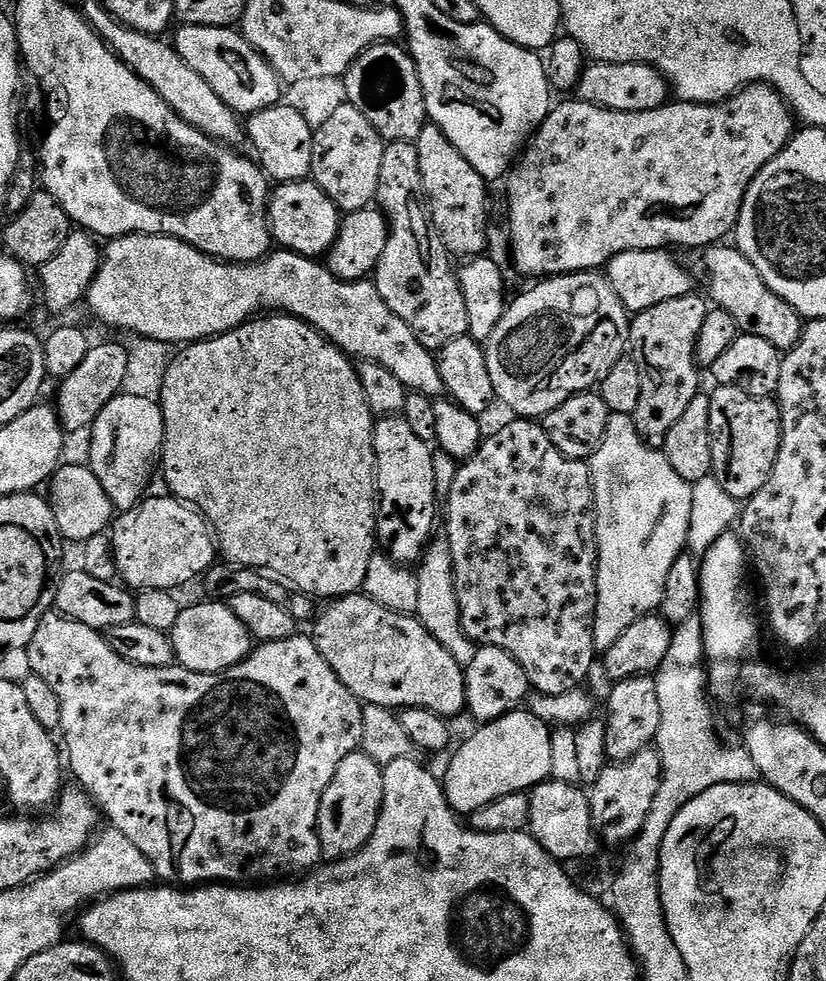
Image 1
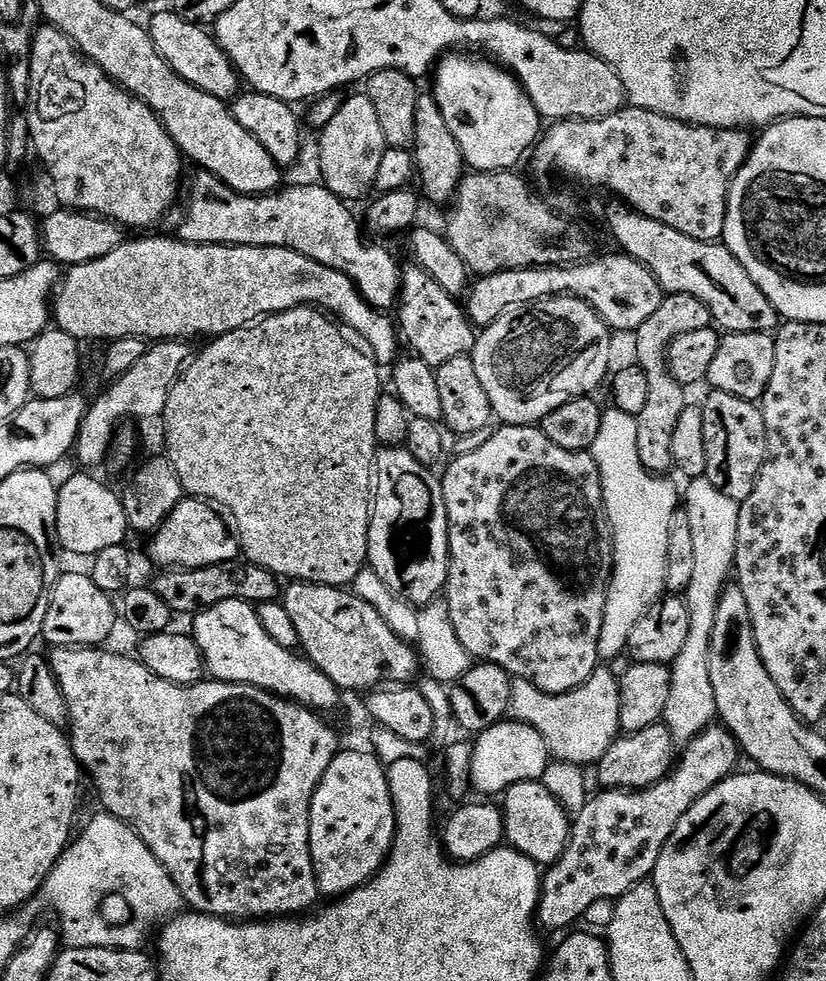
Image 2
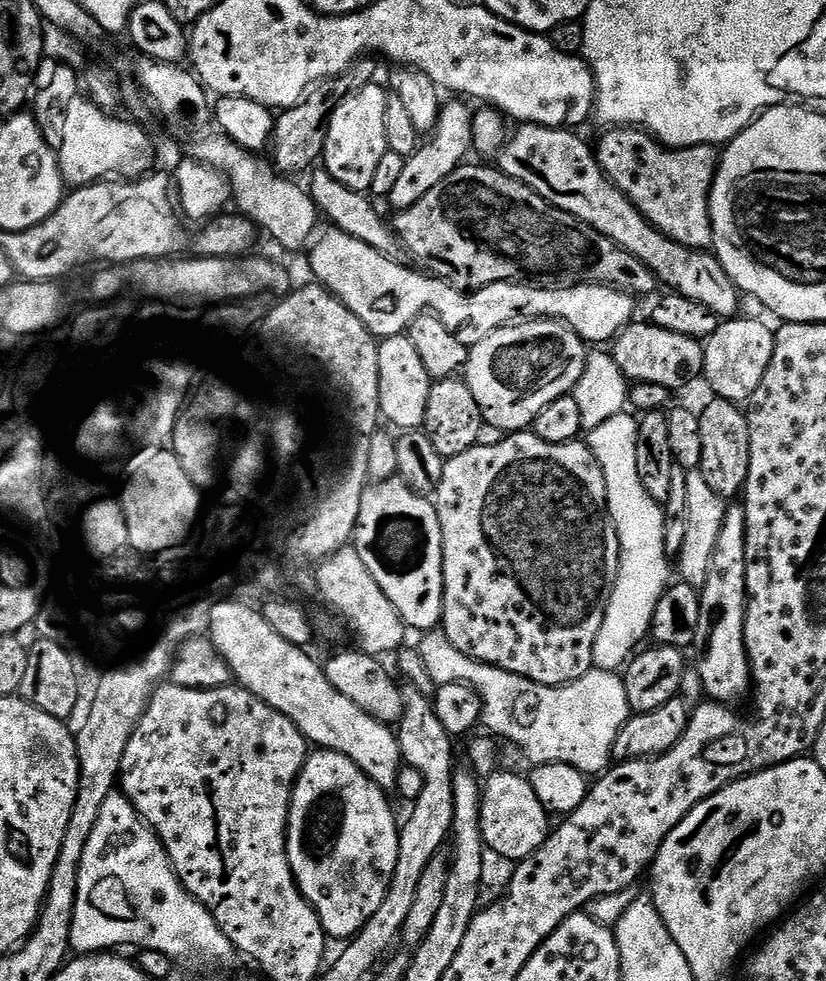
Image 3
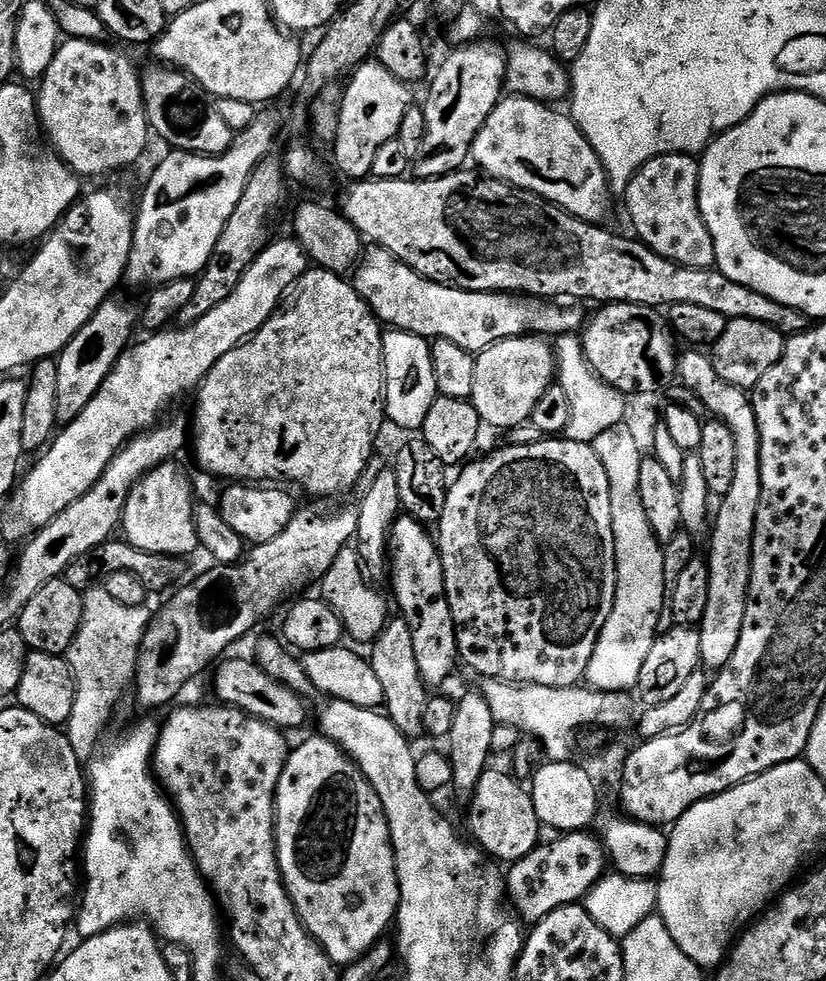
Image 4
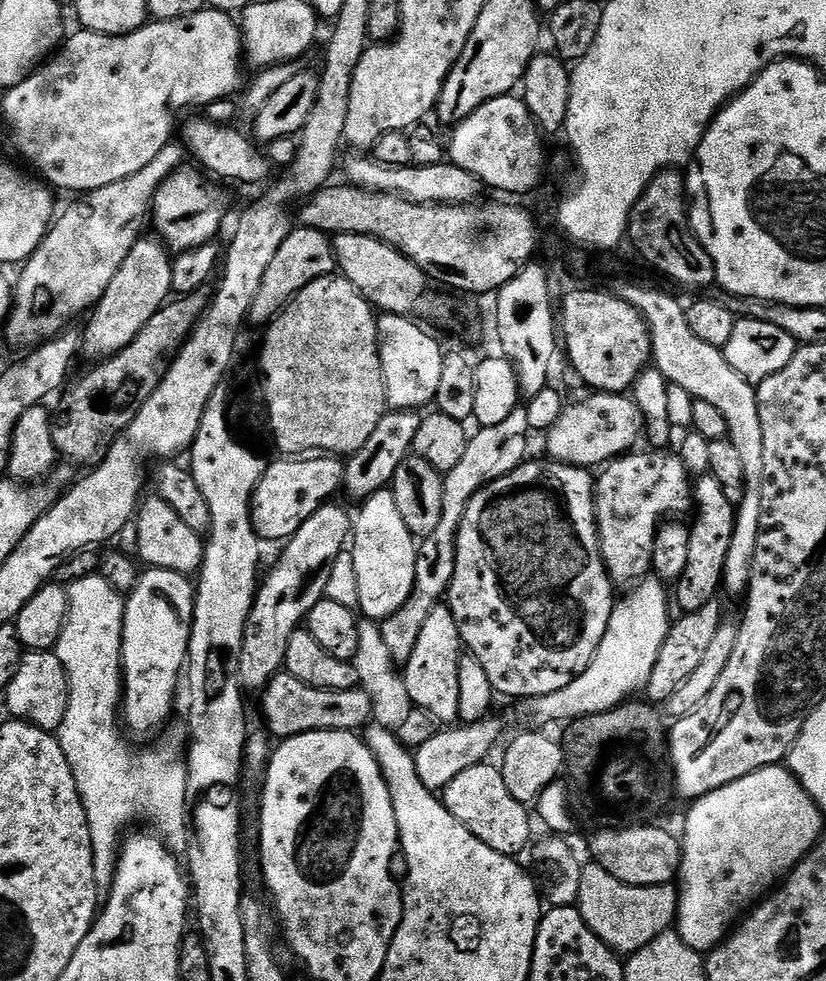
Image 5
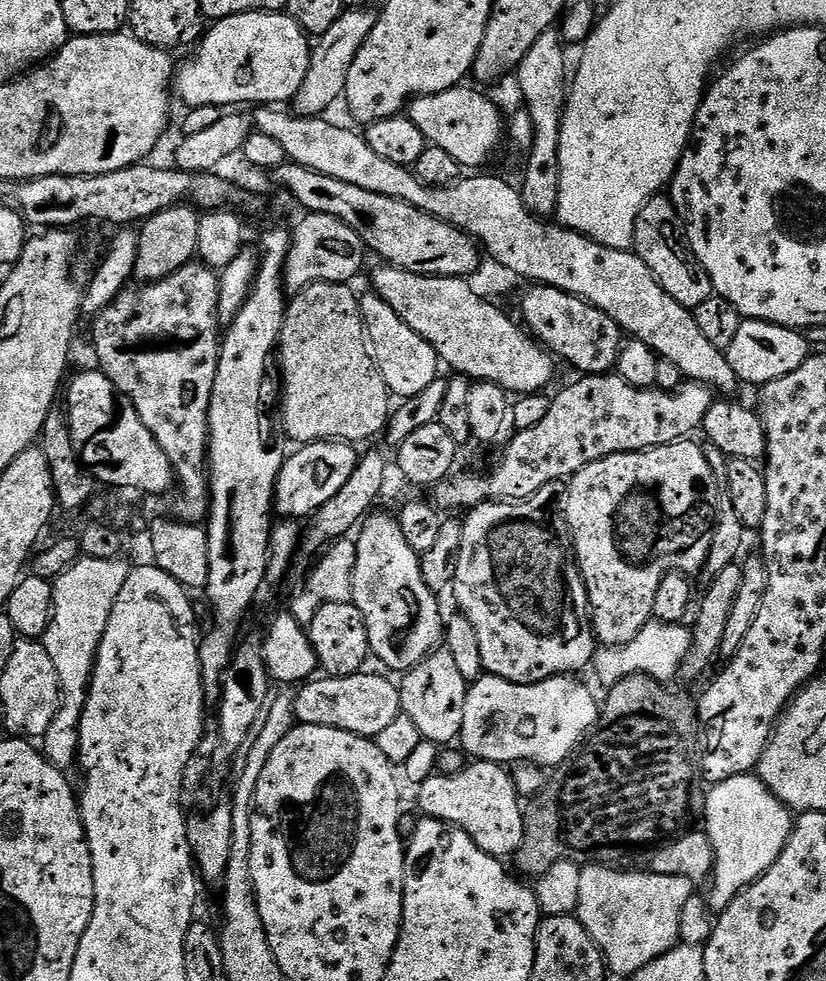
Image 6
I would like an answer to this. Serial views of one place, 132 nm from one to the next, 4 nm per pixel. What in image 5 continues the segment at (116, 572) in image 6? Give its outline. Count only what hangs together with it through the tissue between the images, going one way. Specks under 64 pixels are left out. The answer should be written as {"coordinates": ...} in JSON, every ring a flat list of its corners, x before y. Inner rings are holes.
{"coordinates":[[98,574,73,580,67,585,67,589,68,617,54,649,56,657,68,671,68,705,66,718,62,718,62,726,58,730,58,739,62,746,62,754,66,754,66,762,70,762,70,770,76,779,78,794,84,799,84,809,90,826,90,842,94,850,96,882,101,889,108,890,111,889,112,877,116,874,116,861,122,841,129,829,136,826,131,824,136,824,139,820,153,820,157,828,155,831,173,852,180,854,187,849,190,839,188,762,185,756,189,741,188,730,183,723,173,723,167,729,168,737,158,741,153,748,148,748,145,752,135,752,124,741,125,733,122,731,122,724,118,717,122,712,124,686,122,634,124,633,125,597,116,592,114,586,106,582,106,578]]}

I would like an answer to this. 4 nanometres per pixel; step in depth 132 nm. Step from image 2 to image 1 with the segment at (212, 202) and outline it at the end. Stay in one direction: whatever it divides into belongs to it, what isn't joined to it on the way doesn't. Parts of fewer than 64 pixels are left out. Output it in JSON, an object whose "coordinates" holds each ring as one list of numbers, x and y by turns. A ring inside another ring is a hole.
{"coordinates":[[311,178,289,184,276,184,271,189,268,226,272,229,273,241,281,249,296,252,300,256,323,257,338,238,341,219,340,209,334,202,330,202,330,198]]}

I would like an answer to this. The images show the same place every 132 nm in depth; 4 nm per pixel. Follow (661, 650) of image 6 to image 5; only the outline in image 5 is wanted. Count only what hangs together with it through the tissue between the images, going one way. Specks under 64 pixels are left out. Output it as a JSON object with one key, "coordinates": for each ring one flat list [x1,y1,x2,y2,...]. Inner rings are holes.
{"coordinates":[[645,578,625,596,628,596,625,600,615,601,606,634,582,675,554,694,526,698,515,705,517,714,528,723,525,725,544,726,540,724,551,720,571,722,583,716,609,712,647,689,654,662,658,662,658,650,662,650,670,627,670,592,661,581]]}

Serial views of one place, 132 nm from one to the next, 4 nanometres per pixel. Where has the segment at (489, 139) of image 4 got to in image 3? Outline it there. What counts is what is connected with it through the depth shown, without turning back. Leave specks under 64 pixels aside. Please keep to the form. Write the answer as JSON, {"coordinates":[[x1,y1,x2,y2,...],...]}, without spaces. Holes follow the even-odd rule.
{"coordinates":[[521,123,516,133,511,133,510,139,498,153,498,167,510,178,520,180,526,186,530,186,539,196,546,198,556,208,566,210,566,214,574,214,582,222,594,226,606,238,610,238,618,246,630,250,634,258,638,258,646,265,657,279,664,285,669,284,673,293,690,298,694,302,702,302,714,314,721,318,732,318,737,315,740,308,742,293,736,287,736,283,726,274,722,262,711,251,698,248,687,248,678,242,674,242,670,237,664,236,656,229,638,209,632,205,627,194,622,189,617,188,608,179,607,172,602,171,600,163,596,160,596,153,593,145,587,144,582,137,576,136,575,131,567,128,547,128,542,124]]}

